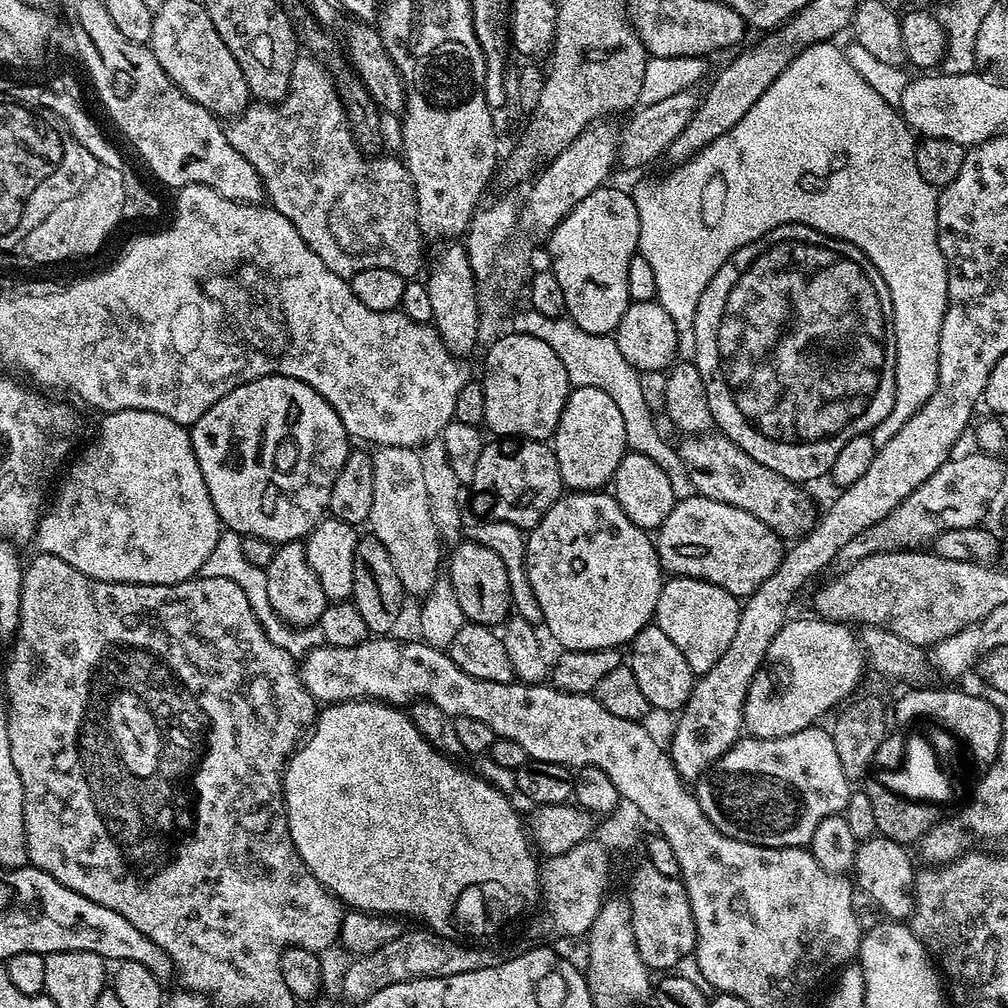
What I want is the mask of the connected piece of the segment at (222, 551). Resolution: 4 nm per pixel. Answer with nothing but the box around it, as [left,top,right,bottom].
[199,529,324,658]

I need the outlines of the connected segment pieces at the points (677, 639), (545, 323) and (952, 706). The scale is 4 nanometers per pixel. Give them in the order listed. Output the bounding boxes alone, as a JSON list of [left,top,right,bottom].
[[654,576,741,677],[510,308,698,500],[894,686,1005,766]]

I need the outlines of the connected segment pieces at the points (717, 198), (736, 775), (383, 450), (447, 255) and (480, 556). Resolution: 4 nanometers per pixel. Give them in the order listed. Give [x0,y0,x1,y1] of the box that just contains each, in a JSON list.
[[634,42,948,445],[695,727,850,848],[366,445,442,598],[426,242,482,356],[446,539,513,626]]

